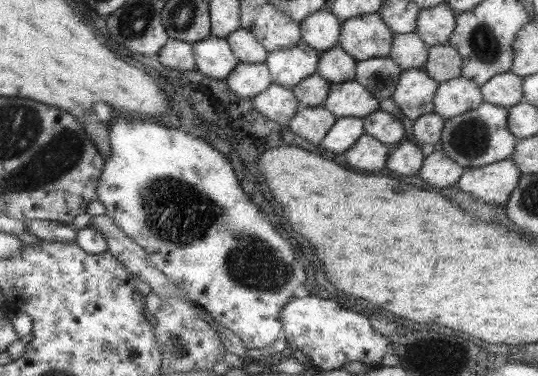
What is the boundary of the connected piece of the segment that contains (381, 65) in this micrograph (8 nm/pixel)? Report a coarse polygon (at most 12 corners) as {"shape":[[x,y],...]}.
{"shape":[[389,58],[356,62],[355,79],[376,100],[392,96],[402,70]]}

